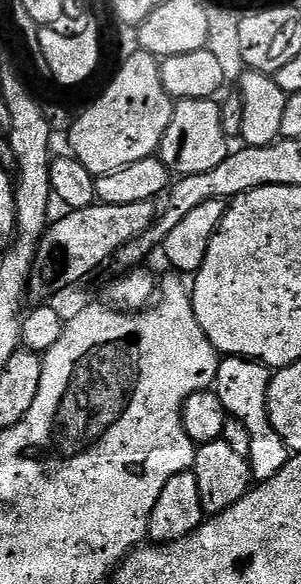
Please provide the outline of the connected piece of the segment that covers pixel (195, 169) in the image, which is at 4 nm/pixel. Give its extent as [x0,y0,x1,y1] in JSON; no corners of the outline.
[157,99,232,177]

